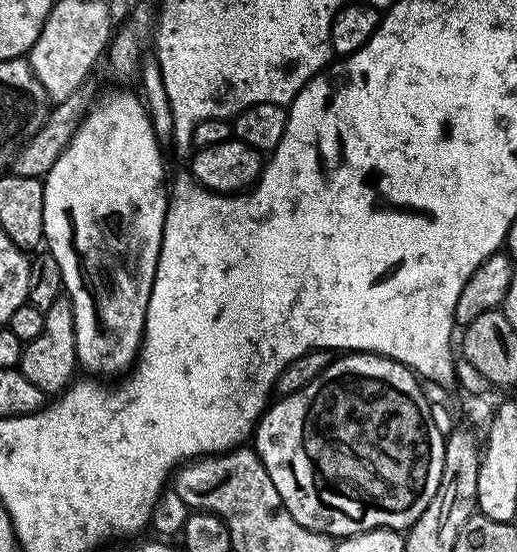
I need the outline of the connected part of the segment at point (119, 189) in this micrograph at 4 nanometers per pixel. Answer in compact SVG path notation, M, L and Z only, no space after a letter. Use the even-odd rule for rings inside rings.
M118 89L115 93L107 95L103 101L100 99L95 100L90 108L85 113L82 121L79 123L75 133L71 137L71 141L64 147L63 153L56 163L52 164L51 170L46 173L42 186L44 187L44 245L48 252L54 256L56 263L60 263L60 271L62 272L62 284L64 286L65 296L69 297L72 303L72 311L74 312L74 334L76 335L76 355L78 356L78 364L84 370L87 369L87 374L93 375L98 379L110 379L106 377L114 377L117 373L125 374L127 370L133 366L137 356L138 350L142 347L142 332L144 331L144 323L146 322L146 312L148 311L148 299L152 295L152 283L154 282L154 276L156 275L156 267L158 266L158 256L160 255L160 247L162 246L162 232L164 231L164 219L166 218L166 206L168 204L168 189L164 184L162 186L162 180L165 179L166 173L162 170L162 149L160 146L160 138L154 131L154 125L150 121L150 116L146 113L145 104L137 92L125 93L124 90Z

